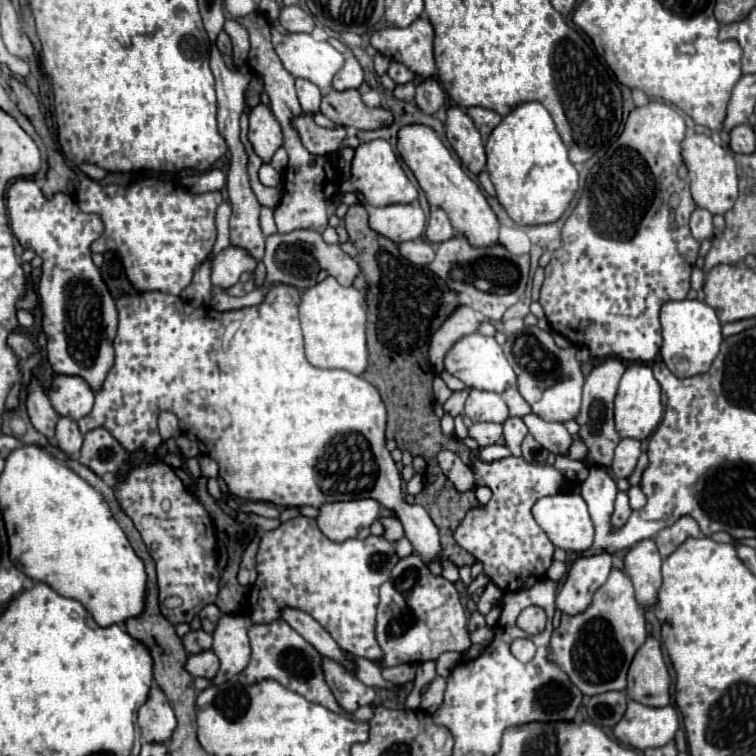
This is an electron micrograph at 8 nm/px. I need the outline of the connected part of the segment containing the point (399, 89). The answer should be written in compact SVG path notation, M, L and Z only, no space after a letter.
M402 84L402 86L396 86L394 92L392 92L398 100L406 100L406 102L412 102L414 100L414 84Z

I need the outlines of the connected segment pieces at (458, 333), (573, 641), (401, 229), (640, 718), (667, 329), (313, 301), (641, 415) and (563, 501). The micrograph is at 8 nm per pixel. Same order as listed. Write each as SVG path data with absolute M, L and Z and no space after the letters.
M458 306L456 312L434 332L430 344L430 362L434 364L436 372L444 370L444 356L446 352L464 336L478 332L480 316L470 306Z
M612 568L608 580L594 592L584 612L574 616L562 614L560 626L554 628L548 642L548 660L558 664L584 696L624 690L628 666L646 636L646 618L634 598L632 582L622 570Z
M392 204L384 208L368 208L370 228L392 242L418 240L426 228L426 216L416 204Z
M630 700L630 708L626 710L626 716L614 726L614 734L624 744L636 750L646 750L670 742L678 728L680 720L674 706L652 708Z
M678 300L678 302L666 302L660 312L662 322L662 348L660 356L664 364L674 372L674 376L696 376L710 370L712 360L718 356L720 342L722 342L722 326L720 320L708 304L700 300Z
M332 276L308 288L300 302L300 324L306 358L316 368L342 368L362 374L368 364L366 350L366 298L354 286L342 286Z
M630 362L616 394L616 406L614 406L614 416L616 416L616 428L622 438L636 438L636 440L646 440L654 428L660 424L664 408L662 408L662 388L658 380L652 374L652 366L644 362Z
M558 492L554 496L544 496L534 504L532 514L534 514L534 520L540 524L540 528L546 532L546 536L550 538L550 542L556 548L572 550L572 552L584 552L592 546L594 524L590 520L588 506L586 506L586 502L582 500L580 494Z

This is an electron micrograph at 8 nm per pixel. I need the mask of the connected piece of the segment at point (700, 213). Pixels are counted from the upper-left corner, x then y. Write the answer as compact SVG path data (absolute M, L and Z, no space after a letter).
M696 208L690 216L690 230L698 242L712 236L712 214L704 208Z

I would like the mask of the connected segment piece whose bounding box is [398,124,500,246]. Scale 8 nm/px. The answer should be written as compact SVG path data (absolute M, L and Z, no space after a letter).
M424 124L402 126L398 132L398 152L402 160L408 164L408 168L414 172L420 188L426 192L428 202L440 206L448 214L452 226L458 232L464 232L470 244L474 246L498 244L500 224L496 214L488 206L478 184L468 178L468 174L462 170L462 164L456 158L452 158L450 150L442 144L442 140L436 136L436 132L430 126Z

